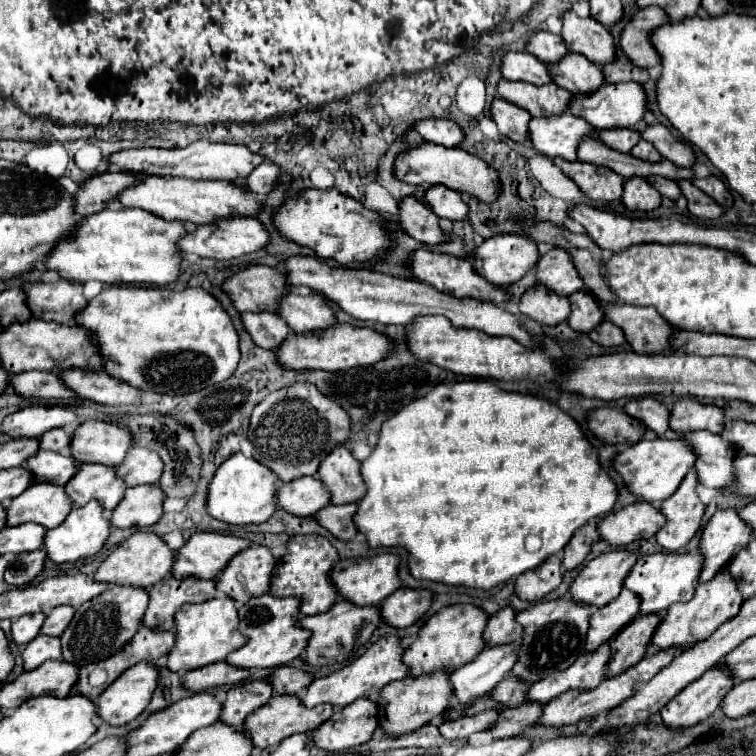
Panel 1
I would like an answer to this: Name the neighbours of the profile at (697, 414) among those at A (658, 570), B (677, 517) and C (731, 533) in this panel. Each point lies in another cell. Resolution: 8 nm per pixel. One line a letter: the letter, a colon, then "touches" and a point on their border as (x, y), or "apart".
A: apart
B: apart
C: apart

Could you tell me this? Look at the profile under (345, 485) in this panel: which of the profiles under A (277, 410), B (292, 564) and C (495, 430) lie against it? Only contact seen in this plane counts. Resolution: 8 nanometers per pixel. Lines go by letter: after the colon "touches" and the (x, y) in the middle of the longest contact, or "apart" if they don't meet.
A: touches (327, 455)
B: apart
C: touches (363, 482)

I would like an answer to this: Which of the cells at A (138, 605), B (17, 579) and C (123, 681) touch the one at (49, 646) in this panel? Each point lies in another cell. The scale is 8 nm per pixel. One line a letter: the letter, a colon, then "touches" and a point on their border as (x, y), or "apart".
A: touches (60, 647)
B: apart
C: apart

